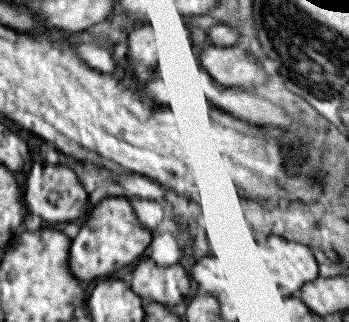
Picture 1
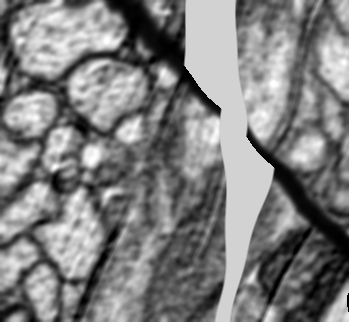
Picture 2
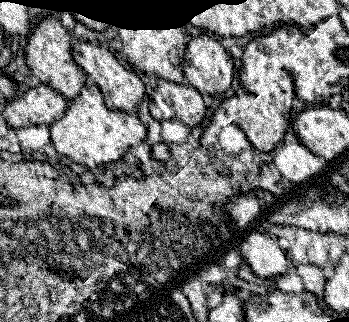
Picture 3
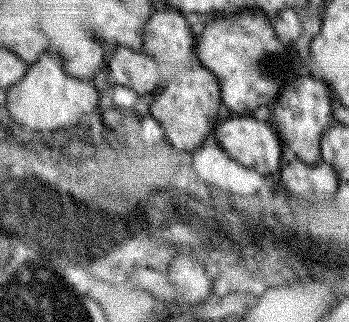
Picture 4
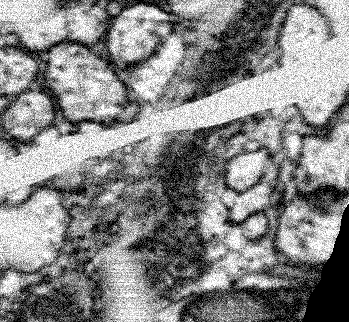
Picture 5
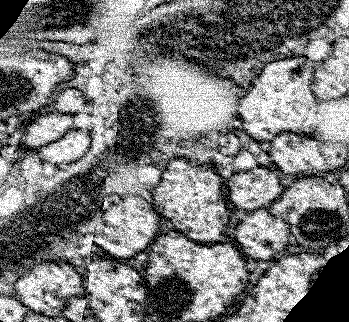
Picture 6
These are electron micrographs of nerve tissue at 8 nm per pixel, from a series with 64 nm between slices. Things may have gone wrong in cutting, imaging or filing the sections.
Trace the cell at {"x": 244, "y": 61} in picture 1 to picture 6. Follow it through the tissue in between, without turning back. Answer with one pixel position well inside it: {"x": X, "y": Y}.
{"x": 44, "y": 129}

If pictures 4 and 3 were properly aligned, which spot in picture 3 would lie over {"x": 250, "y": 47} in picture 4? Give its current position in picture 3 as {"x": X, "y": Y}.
{"x": 319, "y": 39}

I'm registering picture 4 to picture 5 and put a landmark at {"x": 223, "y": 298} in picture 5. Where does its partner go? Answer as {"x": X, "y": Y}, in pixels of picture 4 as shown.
{"x": 66, "y": 294}

